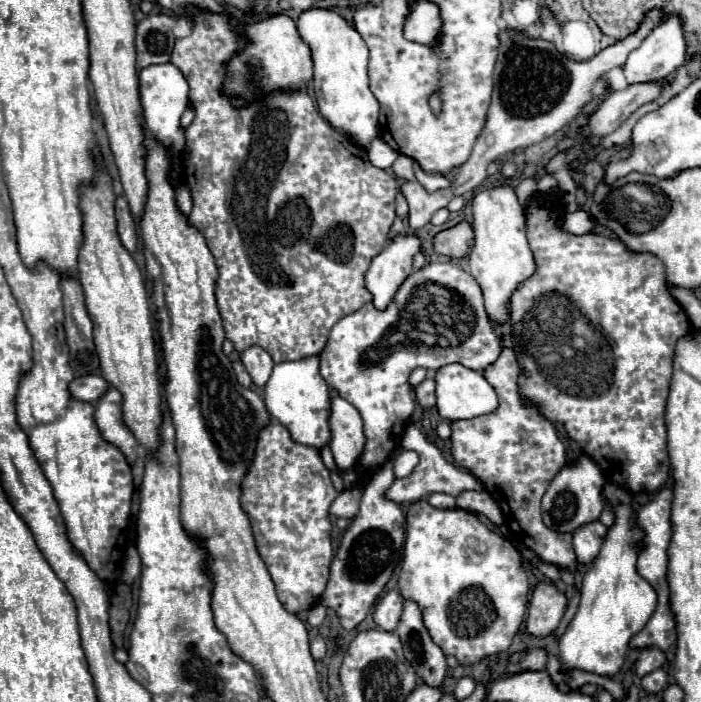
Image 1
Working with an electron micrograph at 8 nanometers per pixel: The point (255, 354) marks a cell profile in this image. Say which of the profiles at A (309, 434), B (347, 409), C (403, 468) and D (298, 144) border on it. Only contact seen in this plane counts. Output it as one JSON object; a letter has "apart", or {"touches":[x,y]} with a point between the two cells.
{"A":{"touches":[269,377]},"B":"apart","C":"apart","D":{"touches":[260,347]}}

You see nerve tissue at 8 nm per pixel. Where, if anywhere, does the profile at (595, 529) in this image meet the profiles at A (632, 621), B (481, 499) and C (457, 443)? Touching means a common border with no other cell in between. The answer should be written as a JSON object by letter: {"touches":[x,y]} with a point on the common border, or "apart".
{"A":{"touches":[600,546]},"B":"apart","C":{"touches":[573,549]}}

